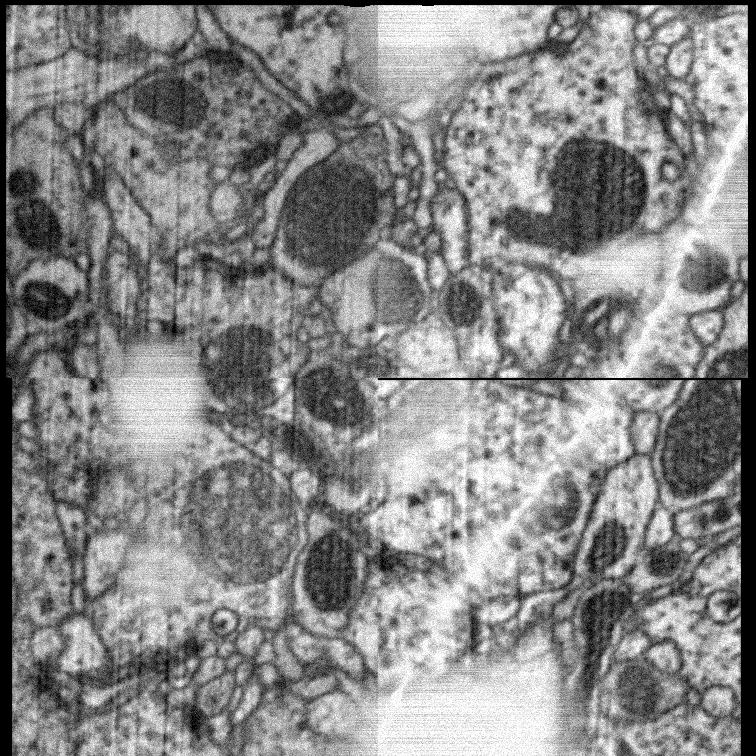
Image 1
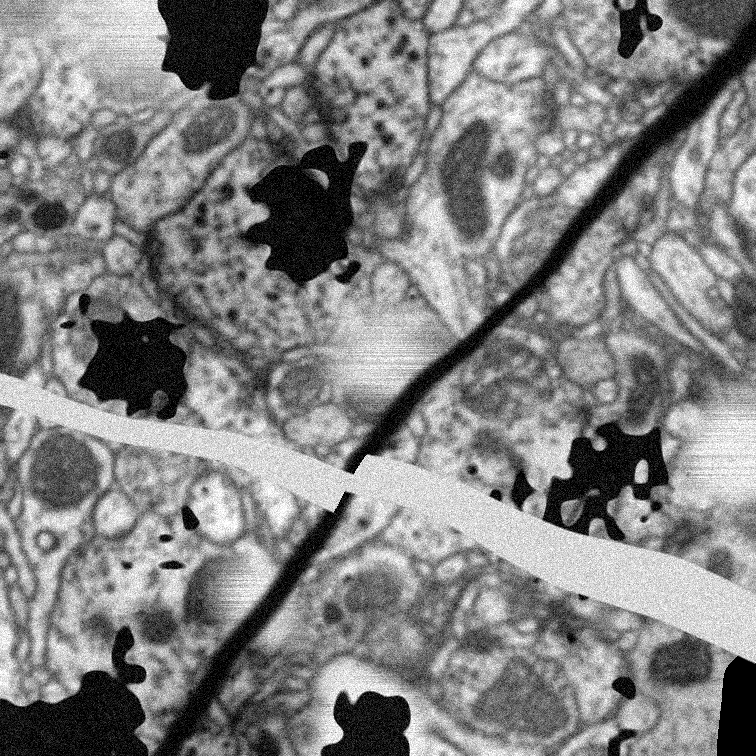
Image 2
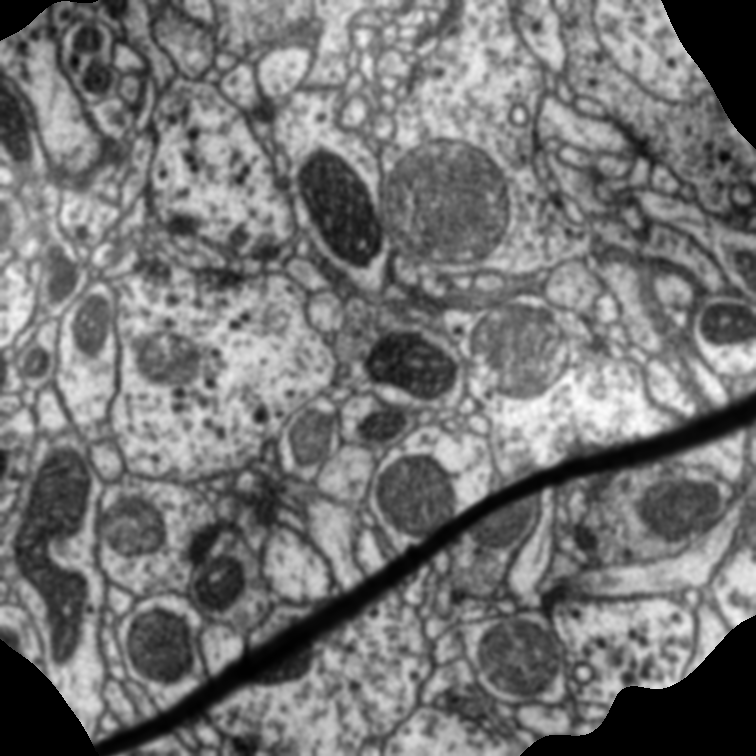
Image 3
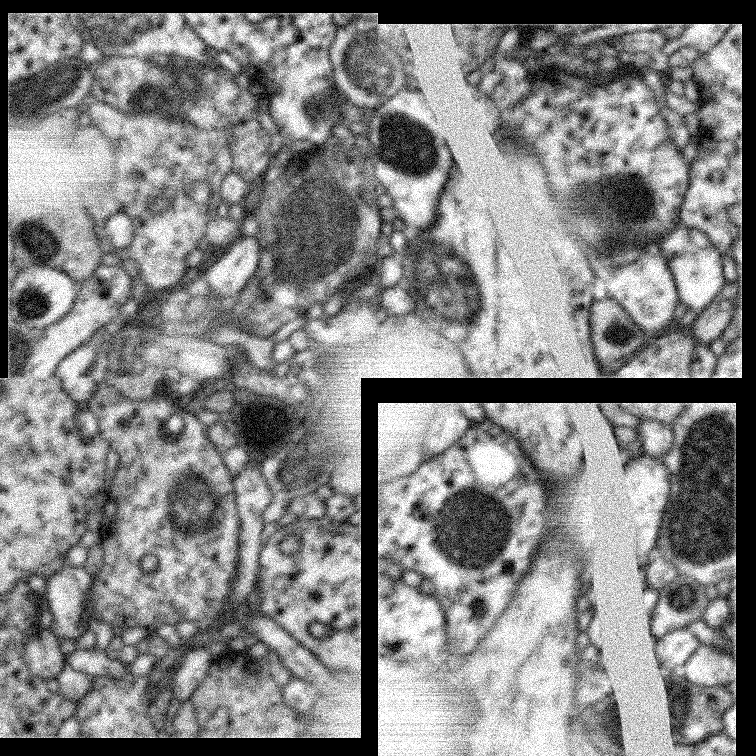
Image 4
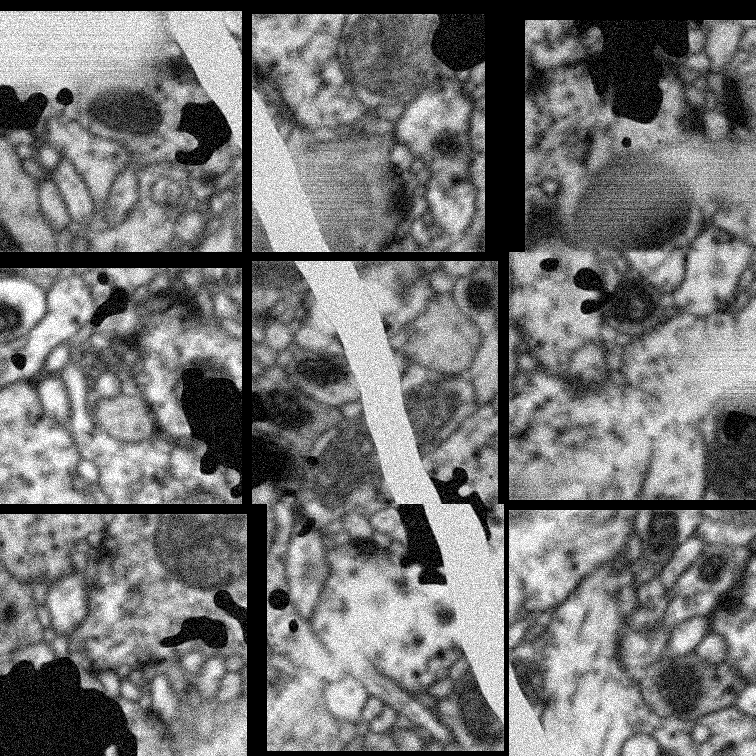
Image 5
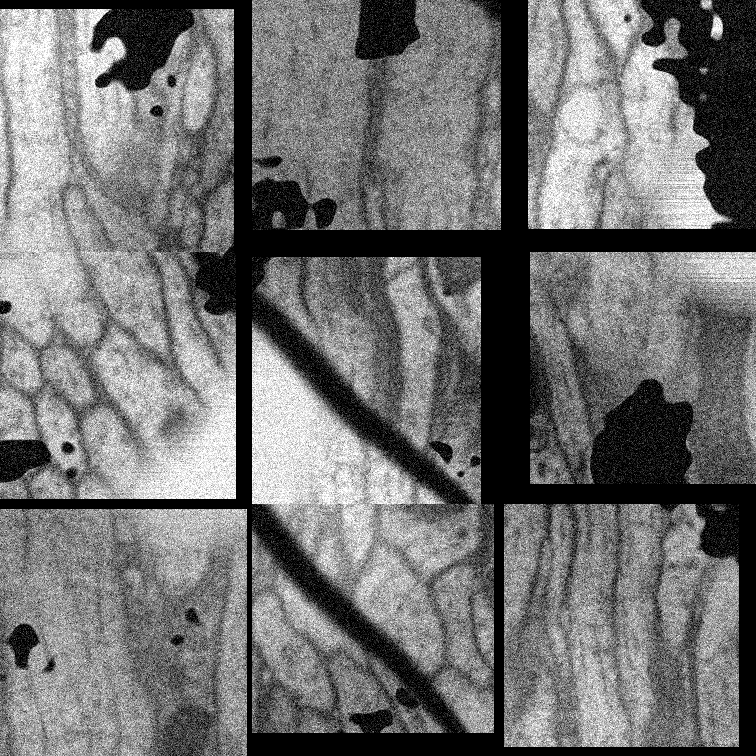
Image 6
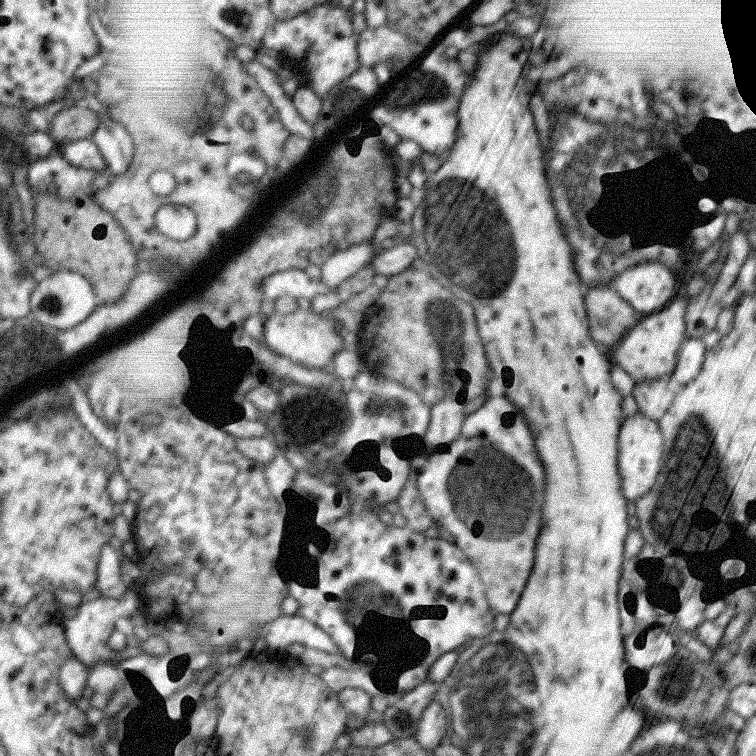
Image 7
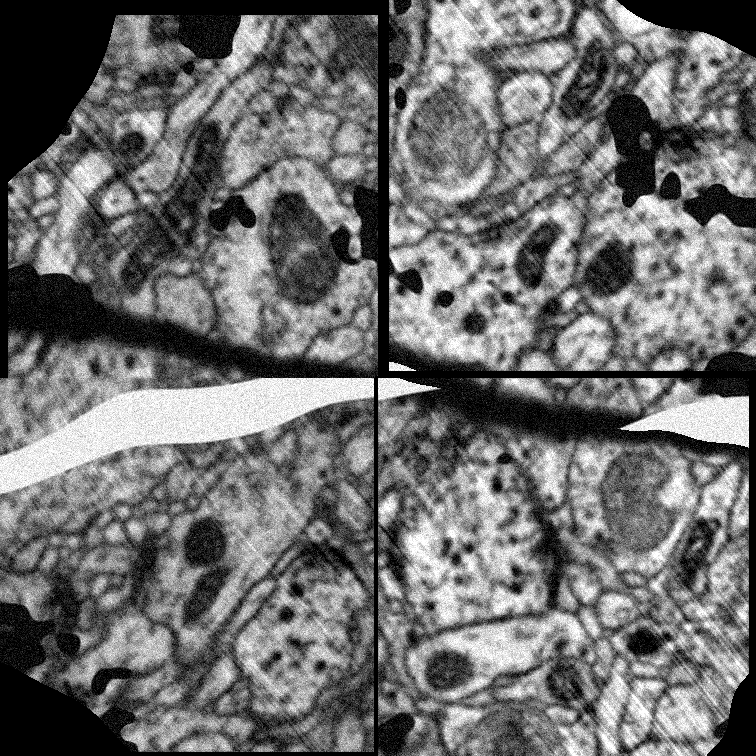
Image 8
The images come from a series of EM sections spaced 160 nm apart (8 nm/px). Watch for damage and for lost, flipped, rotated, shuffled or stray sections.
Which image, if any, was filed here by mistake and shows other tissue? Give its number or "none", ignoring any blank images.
6

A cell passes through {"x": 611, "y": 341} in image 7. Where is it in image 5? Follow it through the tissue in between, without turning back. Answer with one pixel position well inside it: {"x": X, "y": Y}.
{"x": 633, "y": 304}

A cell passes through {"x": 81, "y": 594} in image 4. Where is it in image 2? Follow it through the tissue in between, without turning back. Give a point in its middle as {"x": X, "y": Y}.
{"x": 683, "y": 270}

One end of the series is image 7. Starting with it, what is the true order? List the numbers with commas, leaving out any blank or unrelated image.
7, 4, 5, 1, 3, 2, 8

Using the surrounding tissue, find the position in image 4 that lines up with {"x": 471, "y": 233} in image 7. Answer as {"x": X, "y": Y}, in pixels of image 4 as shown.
{"x": 451, "y": 280}

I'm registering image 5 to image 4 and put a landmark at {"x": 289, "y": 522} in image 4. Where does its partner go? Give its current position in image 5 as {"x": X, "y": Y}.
{"x": 327, "y": 539}

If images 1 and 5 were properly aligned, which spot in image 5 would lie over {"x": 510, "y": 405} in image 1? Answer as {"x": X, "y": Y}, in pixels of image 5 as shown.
{"x": 548, "y": 385}

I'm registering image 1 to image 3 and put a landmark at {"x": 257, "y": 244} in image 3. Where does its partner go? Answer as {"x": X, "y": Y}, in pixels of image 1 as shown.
{"x": 396, "y": 577}

